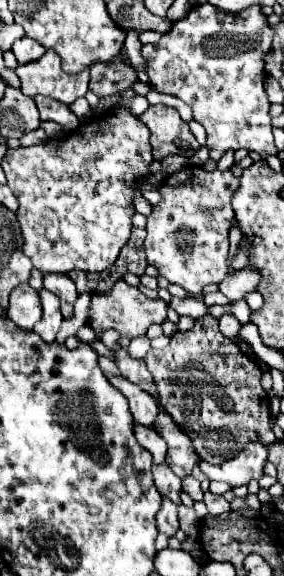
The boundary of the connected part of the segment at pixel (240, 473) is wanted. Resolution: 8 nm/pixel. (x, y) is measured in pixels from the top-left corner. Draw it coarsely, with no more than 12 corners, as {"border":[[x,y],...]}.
{"border":[[250,442],[240,456],[214,466],[200,460],[208,480],[232,486],[262,476],[268,450]]}

